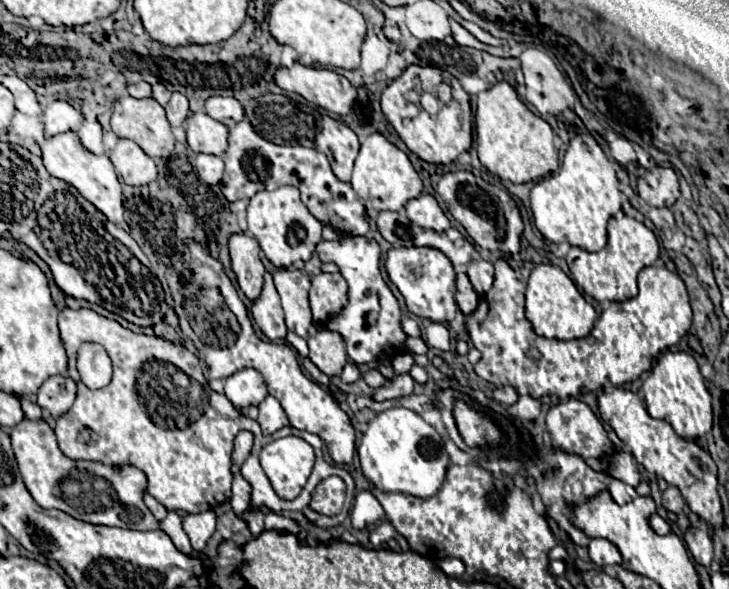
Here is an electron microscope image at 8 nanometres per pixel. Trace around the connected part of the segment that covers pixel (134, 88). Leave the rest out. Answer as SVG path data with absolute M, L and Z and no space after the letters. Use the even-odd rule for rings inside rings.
M140 81L140 83L134 83L134 85L128 85L128 93L132 95L132 97L152 97L152 87L150 87L150 83L146 83L146 81Z

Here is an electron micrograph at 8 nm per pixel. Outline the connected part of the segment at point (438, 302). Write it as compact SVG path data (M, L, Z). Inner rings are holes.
M400 247L390 249L386 255L386 271L392 283L400 289L406 299L406 307L410 313L418 317L426 317L430 321L448 323L454 319L456 305L456 273L452 269L450 259L436 249L430 247Z

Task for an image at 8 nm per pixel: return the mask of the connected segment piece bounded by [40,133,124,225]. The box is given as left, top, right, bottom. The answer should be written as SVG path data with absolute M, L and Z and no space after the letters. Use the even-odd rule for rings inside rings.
M62 133L56 137L46 137L42 143L42 161L48 169L48 173L56 179L62 179L64 183L78 189L78 193L88 199L98 211L106 215L108 221L122 225L124 221L124 197L122 197L122 185L116 177L116 169L112 167L112 161L106 155L92 155L88 153L78 137L74 133Z

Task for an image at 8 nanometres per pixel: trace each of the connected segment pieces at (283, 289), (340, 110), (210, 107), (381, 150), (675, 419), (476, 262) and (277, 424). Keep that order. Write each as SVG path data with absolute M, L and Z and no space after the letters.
M280 269L274 273L274 285L282 299L288 329L300 337L308 337L308 329L312 327L312 313L308 305L310 277L304 271Z
M298 61L292 67L276 71L276 85L284 91L296 91L304 99L338 115L346 115L356 101L356 89L346 77L330 69L306 67Z
M220 95L206 101L206 113L212 119L224 123L226 127L234 127L240 119L244 119L242 105L232 97L220 97Z
M372 133L366 137L366 141L360 147L360 153L356 157L354 175L350 185L354 187L356 195L366 201L366 205L374 211L396 211L404 213L404 205L408 199L414 199L422 193L422 179L412 167L408 155L400 151L394 143L390 143L384 135Z
M666 351L662 357L658 357L656 365L642 383L642 393L648 413L656 419L668 421L680 437L693 440L712 429L712 397L706 389L706 381L700 373L700 367L692 355L684 351Z
M472 259L472 263L468 263L468 277L474 285L474 291L482 297L488 293L488 289L492 287L494 281L494 265L490 261L484 259Z
M266 397L266 399L258 405L258 409L260 409L258 423L260 423L264 435L270 435L270 433L278 431L280 427L288 425L286 413L284 413L284 409L280 407L280 403L278 403L274 397Z

